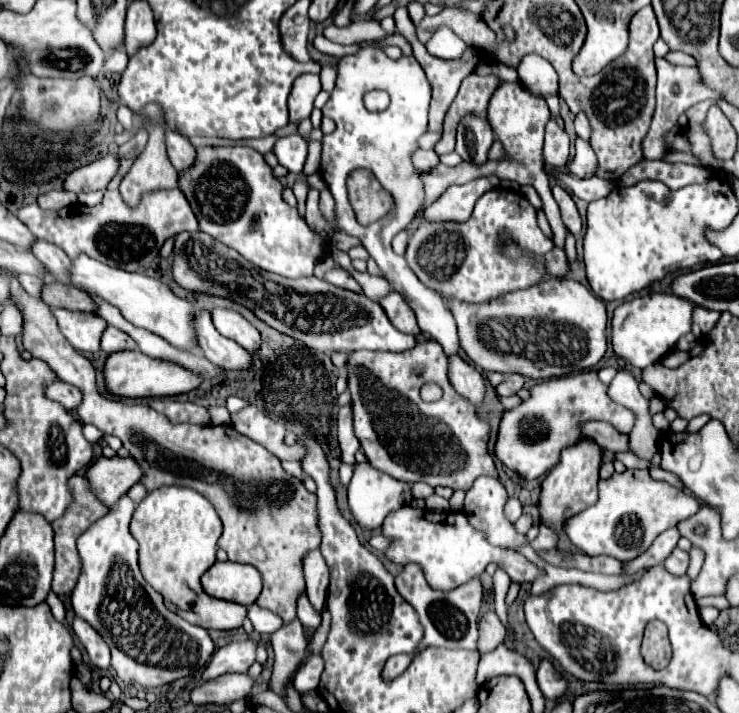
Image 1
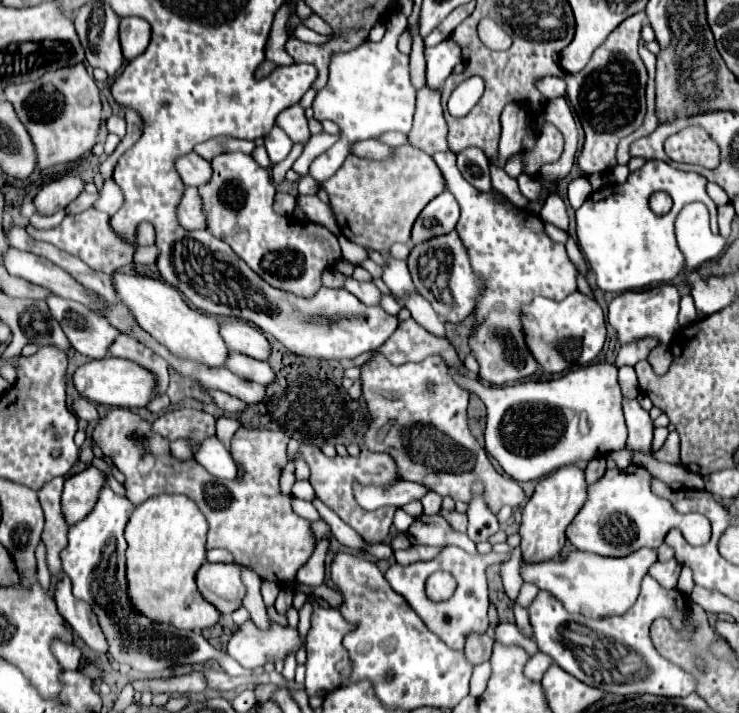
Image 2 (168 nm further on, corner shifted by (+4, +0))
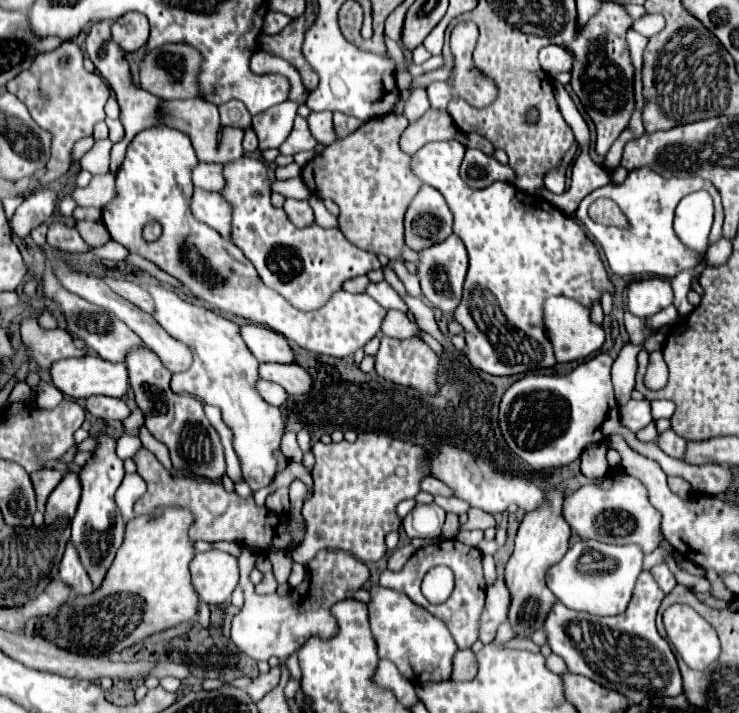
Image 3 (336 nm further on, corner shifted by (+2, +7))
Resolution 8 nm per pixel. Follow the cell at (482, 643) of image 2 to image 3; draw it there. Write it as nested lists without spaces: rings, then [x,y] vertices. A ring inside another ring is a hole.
[[[470,649],[458,651],[452,659],[452,681],[470,681],[476,677],[476,655]]]

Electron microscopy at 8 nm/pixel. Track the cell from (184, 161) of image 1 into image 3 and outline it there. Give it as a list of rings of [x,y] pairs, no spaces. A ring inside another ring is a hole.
[[[198,163],[196,169],[192,171],[192,179],[194,185],[204,189],[204,191],[222,191],[226,185],[224,173],[222,173],[222,165],[208,165],[208,163]]]

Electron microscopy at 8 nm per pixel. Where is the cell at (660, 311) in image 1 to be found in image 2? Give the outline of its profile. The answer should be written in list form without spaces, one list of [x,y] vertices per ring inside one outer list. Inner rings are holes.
[[[660,284],[656,288],[640,292],[618,294],[608,308],[608,322],[616,330],[620,344],[632,344],[644,338],[654,338],[658,344],[670,344],[674,334],[680,330],[678,310],[680,310],[680,292],[674,284]]]

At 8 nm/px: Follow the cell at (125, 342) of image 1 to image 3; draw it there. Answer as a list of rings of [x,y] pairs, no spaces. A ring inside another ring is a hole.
[[[138,349],[136,353],[130,353],[126,367],[128,367],[130,385],[136,395],[136,405],[146,415],[146,429],[160,443],[168,447],[174,469],[186,471],[188,475],[194,475],[194,477],[204,477],[204,479],[220,483],[226,473],[224,449],[222,449],[216,429],[210,425],[210,421],[204,415],[202,403],[190,395],[180,395],[180,403],[176,403],[178,397],[170,389],[172,373],[164,369],[162,361],[150,349]]]

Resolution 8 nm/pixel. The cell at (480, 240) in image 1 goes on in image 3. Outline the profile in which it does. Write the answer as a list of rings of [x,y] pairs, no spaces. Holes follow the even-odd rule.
[[[450,235],[440,245],[432,245],[428,249],[424,249],[420,255],[420,263],[418,263],[418,279],[422,285],[424,297],[440,311],[444,311],[448,315],[454,313],[454,309],[462,297],[462,283],[466,277],[466,269],[468,269],[466,247],[464,247],[462,239],[456,235]],[[446,283],[448,283],[448,291],[446,291]]]

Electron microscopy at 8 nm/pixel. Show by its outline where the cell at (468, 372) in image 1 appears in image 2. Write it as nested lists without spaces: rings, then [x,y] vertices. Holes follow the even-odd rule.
[[[418,294],[418,296],[412,296],[410,300],[406,300],[404,304],[410,312],[412,312],[412,318],[424,328],[428,330],[430,334],[438,336],[438,338],[446,338],[446,330],[444,330],[444,324],[440,322],[438,314],[434,312],[434,308]]]

